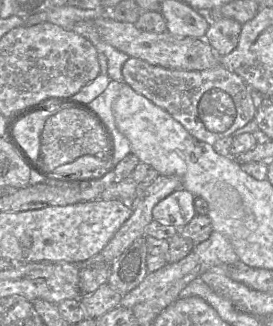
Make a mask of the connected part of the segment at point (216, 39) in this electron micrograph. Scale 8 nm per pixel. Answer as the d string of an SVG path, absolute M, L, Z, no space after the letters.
M222 17L209 24L204 40L219 57L223 57L236 48L240 31L241 24L233 19Z

